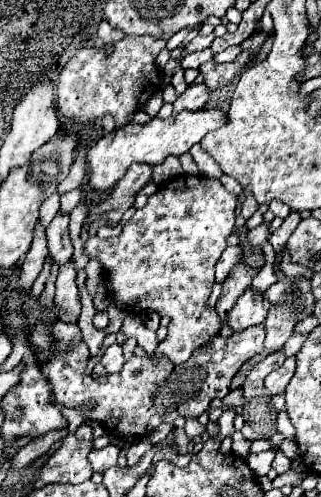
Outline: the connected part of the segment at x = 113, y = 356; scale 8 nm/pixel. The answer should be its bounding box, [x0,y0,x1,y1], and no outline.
[101,343,125,373]

